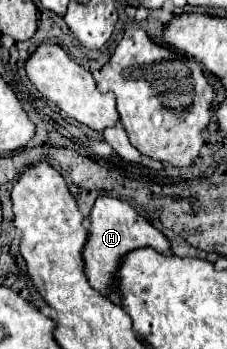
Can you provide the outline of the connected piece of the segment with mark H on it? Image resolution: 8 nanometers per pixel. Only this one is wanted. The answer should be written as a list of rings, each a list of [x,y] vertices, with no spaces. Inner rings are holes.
[[[102,195],[96,199],[94,209],[88,217],[88,243],[84,247],[84,261],[86,261],[86,277],[90,281],[90,287],[100,291],[102,295],[110,297],[110,299],[118,299],[120,291],[116,285],[116,273],[118,267],[122,263],[122,259],[140,247],[152,247],[158,253],[168,253],[170,251],[170,241],[154,227],[150,225],[142,215],[138,215],[138,211],[122,201],[122,199],[114,199],[108,195]]]

